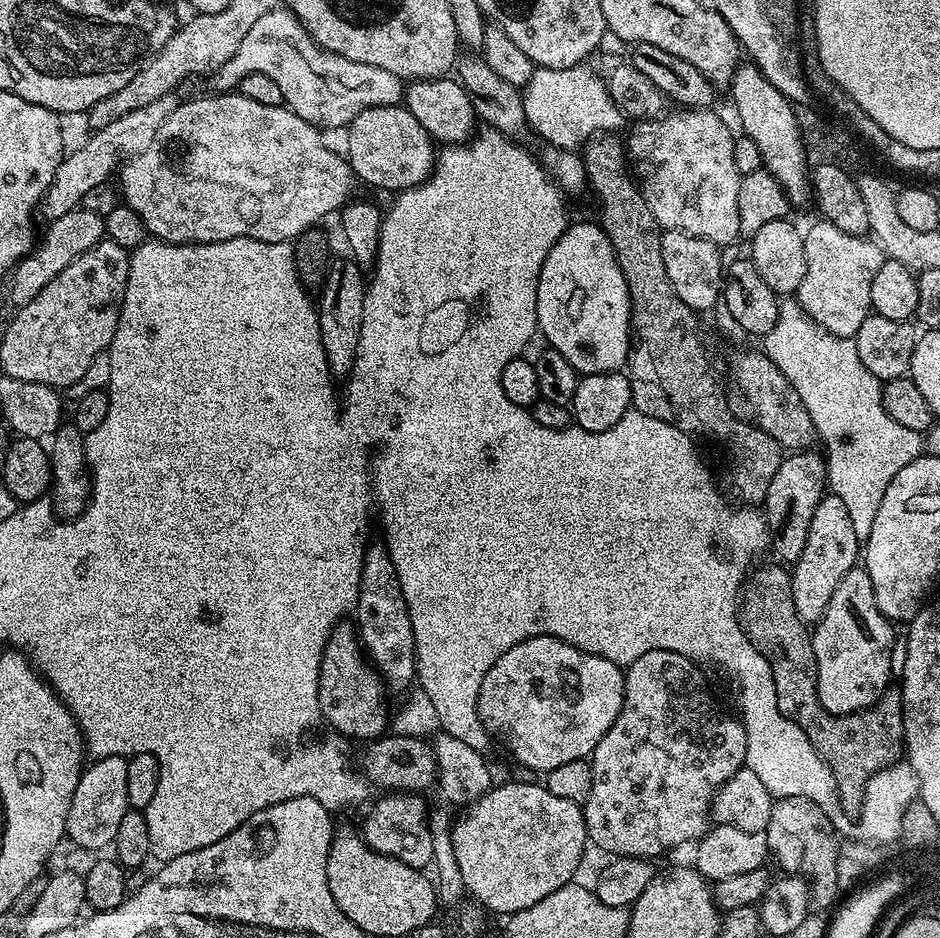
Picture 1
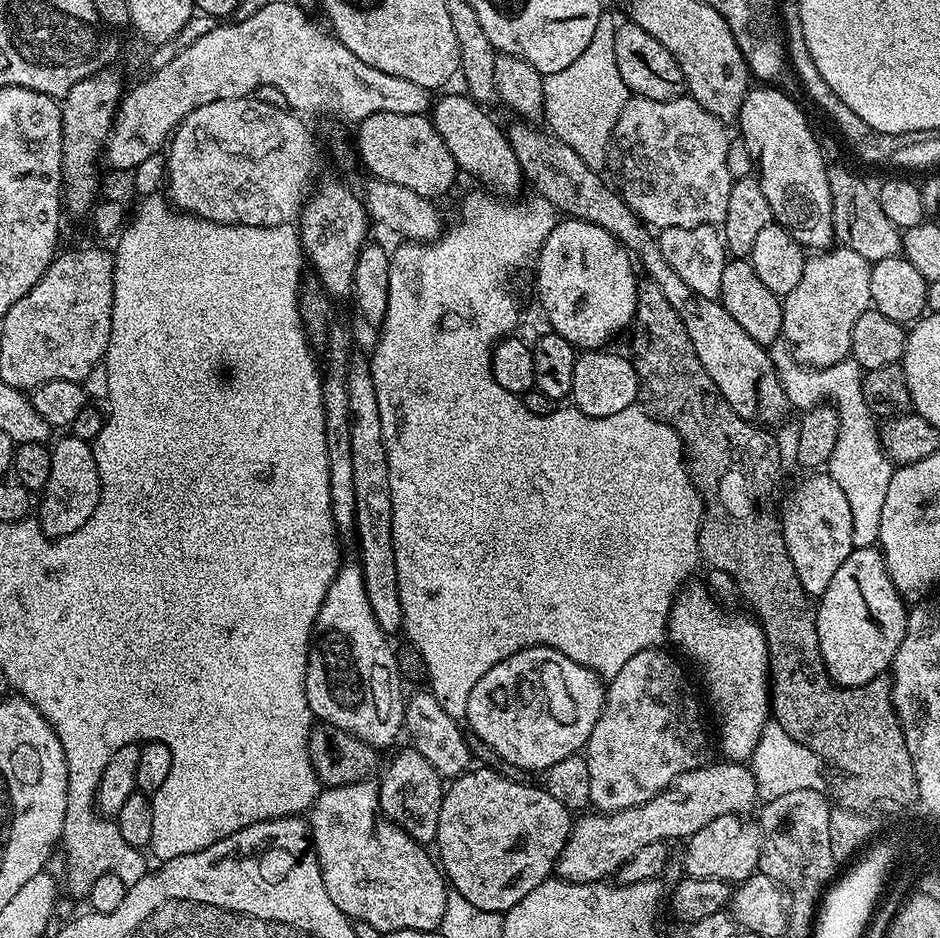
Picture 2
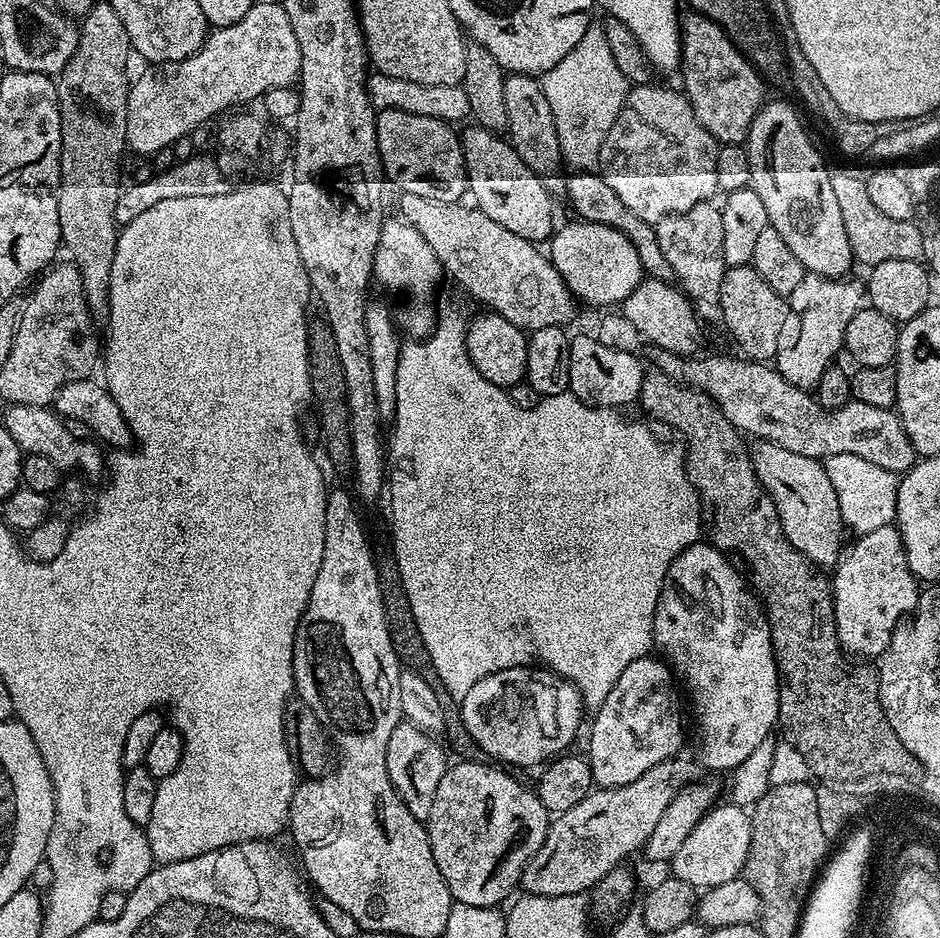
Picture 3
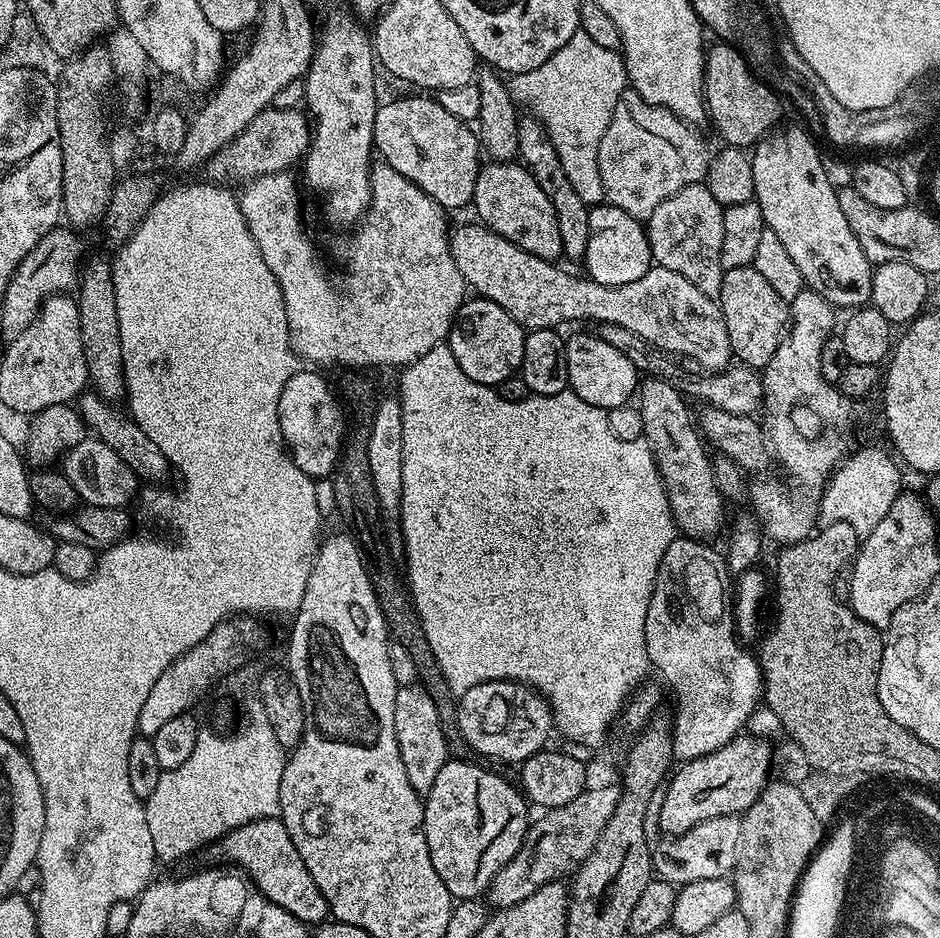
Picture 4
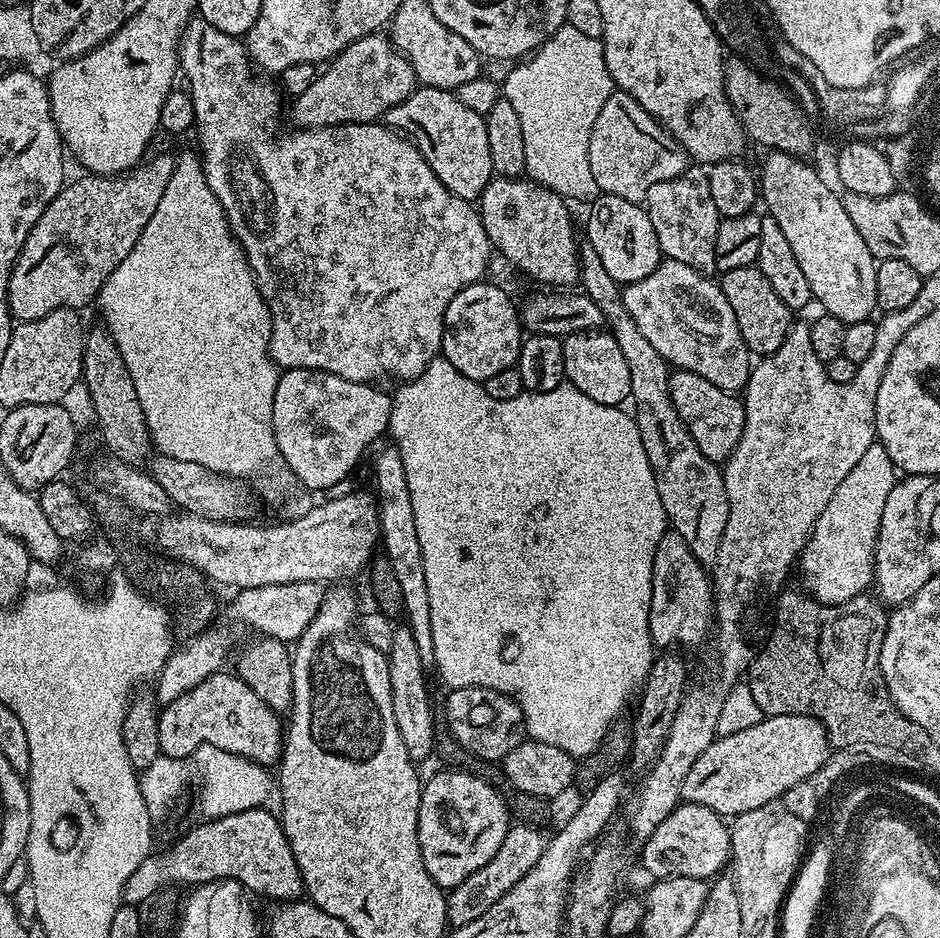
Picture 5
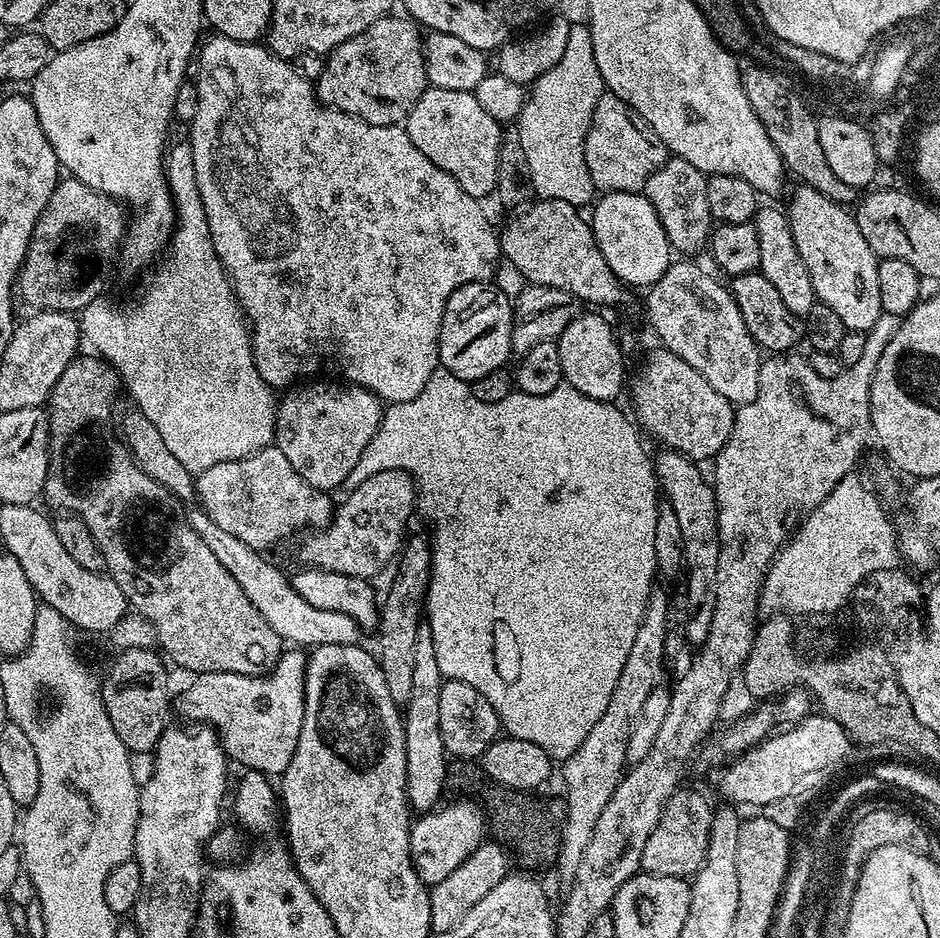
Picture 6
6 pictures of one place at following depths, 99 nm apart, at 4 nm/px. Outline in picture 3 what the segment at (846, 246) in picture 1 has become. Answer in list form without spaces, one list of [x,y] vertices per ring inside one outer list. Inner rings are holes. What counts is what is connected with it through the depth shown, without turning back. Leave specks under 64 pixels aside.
[[[806,274],[802,282],[798,282],[796,289],[786,297],[788,307],[800,319],[800,329],[796,332],[796,341],[793,344],[785,343],[776,351],[774,357],[774,367],[776,371],[786,378],[794,386],[805,390],[815,389],[816,383],[822,378],[822,374],[837,359],[836,355],[841,355],[844,339],[846,338],[846,326],[850,326],[850,318],[854,318],[856,311],[862,307],[862,301],[866,296],[866,288],[863,283],[860,284],[853,278],[841,278],[831,280],[825,276],[814,276]]]

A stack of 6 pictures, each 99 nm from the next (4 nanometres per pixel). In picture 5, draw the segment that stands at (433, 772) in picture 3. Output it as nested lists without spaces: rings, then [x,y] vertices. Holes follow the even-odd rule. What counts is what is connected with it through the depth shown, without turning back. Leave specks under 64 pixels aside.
[[[406,626],[393,627],[393,642],[387,652],[390,694],[394,702],[394,722],[398,722],[398,734],[406,745],[406,754],[413,762],[421,762],[433,755],[437,729],[432,729],[432,700],[428,697],[428,684],[424,681],[426,666],[418,655],[414,634]]]

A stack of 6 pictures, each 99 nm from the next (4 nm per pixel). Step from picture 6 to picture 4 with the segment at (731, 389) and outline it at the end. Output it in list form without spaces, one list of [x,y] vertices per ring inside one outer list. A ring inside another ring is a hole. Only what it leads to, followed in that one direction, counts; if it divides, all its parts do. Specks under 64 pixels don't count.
[[[479,222],[460,224],[451,229],[450,243],[452,257],[462,274],[465,285],[473,288],[476,296],[485,296],[490,302],[498,302],[514,322],[521,324],[525,330],[533,328],[559,329],[560,324],[572,324],[575,320],[590,320],[592,322],[614,322],[618,326],[626,326],[626,330],[634,330],[638,338],[650,342],[655,348],[660,348],[673,357],[685,356],[696,364],[701,364],[705,373],[722,372],[733,363],[734,357],[730,346],[730,334],[726,334],[726,322],[719,303],[713,297],[702,294],[694,282],[682,278],[682,274],[674,274],[674,270],[666,270],[653,266],[642,274],[635,282],[626,282],[622,286],[602,286],[598,282],[575,276],[564,268],[557,266],[551,260],[543,260],[526,250],[522,250],[514,242],[502,238],[494,230],[484,227]]]

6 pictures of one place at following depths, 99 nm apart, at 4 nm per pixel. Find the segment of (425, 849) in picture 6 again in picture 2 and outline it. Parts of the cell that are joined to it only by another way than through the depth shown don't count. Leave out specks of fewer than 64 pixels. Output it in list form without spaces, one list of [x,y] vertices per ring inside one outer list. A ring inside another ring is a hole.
[[[473,767],[461,773],[456,779],[445,787],[444,797],[440,803],[438,810],[438,830],[434,841],[435,851],[438,853],[438,863],[446,877],[447,883],[455,889],[458,894],[462,894],[463,898],[473,903],[479,910],[498,912],[505,914],[518,902],[525,898],[534,890],[534,886],[538,886],[543,880],[549,879],[553,875],[556,862],[559,860],[562,850],[566,846],[569,834],[572,833],[572,825],[574,823],[573,813],[568,811],[566,806],[562,806],[562,802],[558,802],[558,798],[550,795],[547,787],[540,786],[535,788],[532,784],[519,784],[516,780],[511,780],[508,776],[503,776],[500,772],[491,772],[488,768]]]

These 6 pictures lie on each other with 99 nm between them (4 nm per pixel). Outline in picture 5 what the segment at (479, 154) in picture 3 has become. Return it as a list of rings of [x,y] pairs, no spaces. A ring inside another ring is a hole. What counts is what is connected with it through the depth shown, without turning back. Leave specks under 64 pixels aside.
[[[494,178],[488,183],[478,201],[480,221],[493,249],[499,255],[501,252],[518,271],[525,272],[532,280],[537,280],[540,286],[551,286],[556,290],[571,289],[580,279],[578,239],[576,240],[576,232],[572,229],[572,216],[567,207],[569,208],[569,205],[559,191],[527,178]]]

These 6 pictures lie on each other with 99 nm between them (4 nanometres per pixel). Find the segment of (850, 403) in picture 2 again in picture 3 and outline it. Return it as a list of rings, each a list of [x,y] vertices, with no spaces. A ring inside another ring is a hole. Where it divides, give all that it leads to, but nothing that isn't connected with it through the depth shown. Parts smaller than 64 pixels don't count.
[[[834,454],[823,461],[830,486],[838,496],[838,506],[842,510],[845,525],[850,526],[856,534],[878,530],[878,526],[892,524],[896,519],[896,499],[900,481],[897,473],[887,472],[858,454]]]

